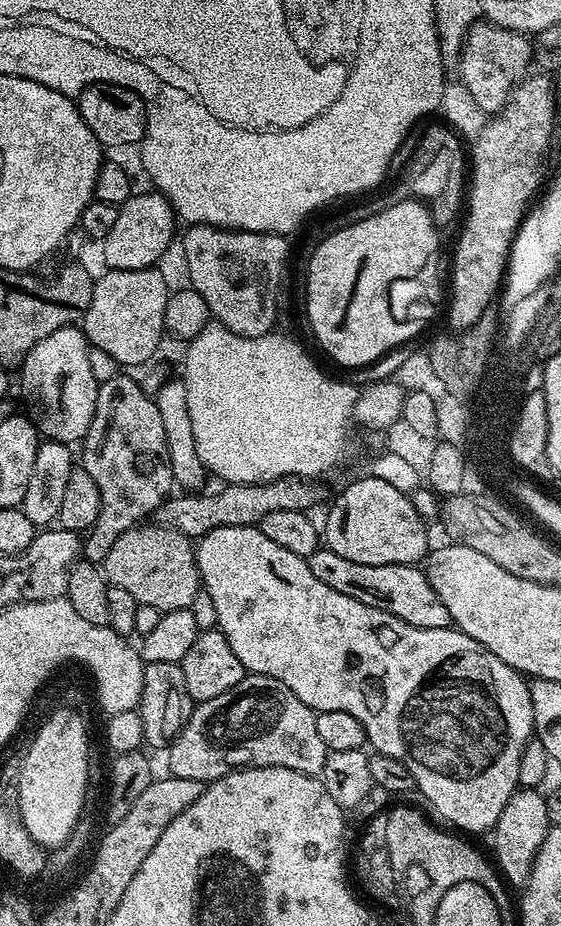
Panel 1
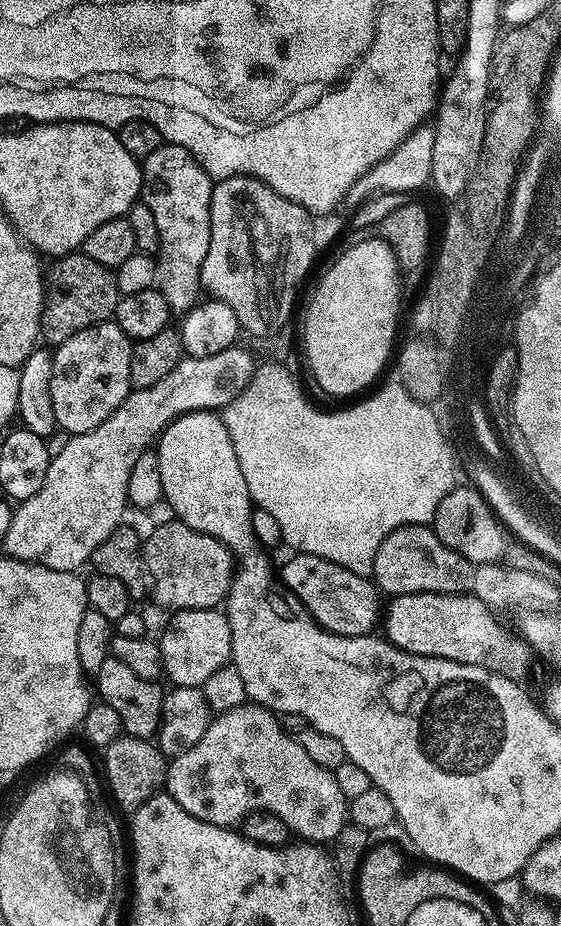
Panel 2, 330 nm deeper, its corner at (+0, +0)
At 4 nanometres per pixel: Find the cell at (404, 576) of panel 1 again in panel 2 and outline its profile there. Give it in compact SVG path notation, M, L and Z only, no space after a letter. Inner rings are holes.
M296 552L279 569L278 575L284 585L302 602L302 606L322 627L334 634L343 636L366 636L373 631L376 623L382 620L381 593L367 576L354 574L338 562L318 558L318 554Z

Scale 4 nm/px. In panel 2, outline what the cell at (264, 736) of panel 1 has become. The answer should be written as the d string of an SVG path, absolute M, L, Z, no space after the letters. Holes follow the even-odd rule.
M251 702L219 713L190 750L171 757L166 768L166 792L182 810L194 814L194 818L223 828L239 825L250 812L269 812L282 818L289 833L296 835L297 832L300 835L297 837L304 842L335 841L348 820L349 801L345 800L342 790L338 790L335 771L318 766L318 762L298 746L277 713Z

